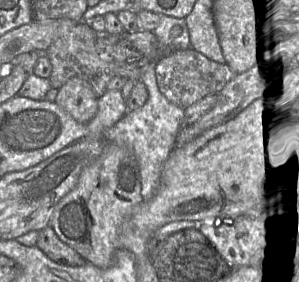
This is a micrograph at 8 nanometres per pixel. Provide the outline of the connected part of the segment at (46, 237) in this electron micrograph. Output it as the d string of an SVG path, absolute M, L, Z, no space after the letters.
M49 225L39 231L36 246L57 263L68 266L81 266L86 263L75 249L59 239Z

